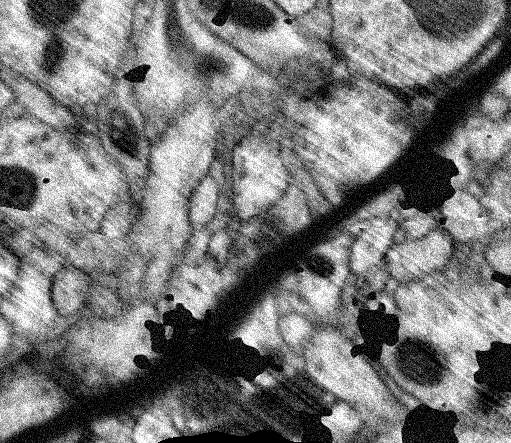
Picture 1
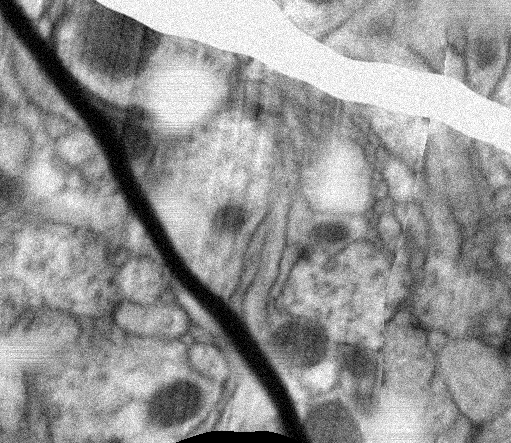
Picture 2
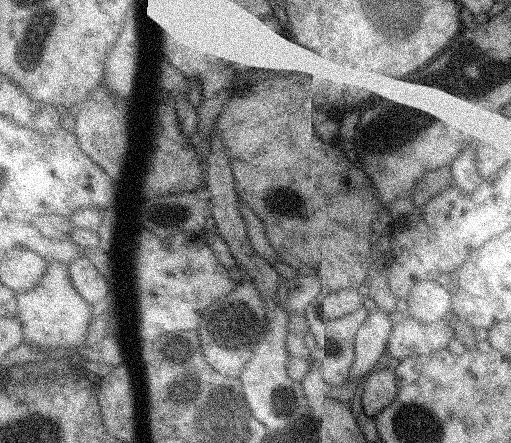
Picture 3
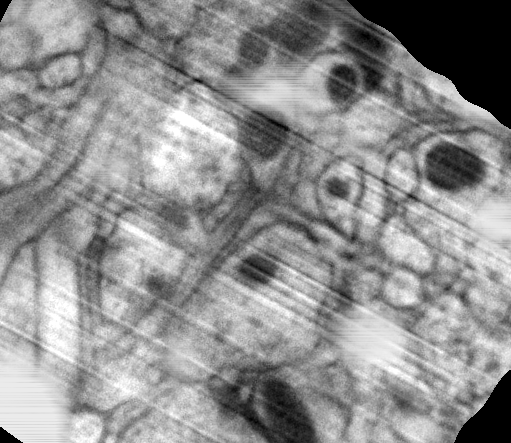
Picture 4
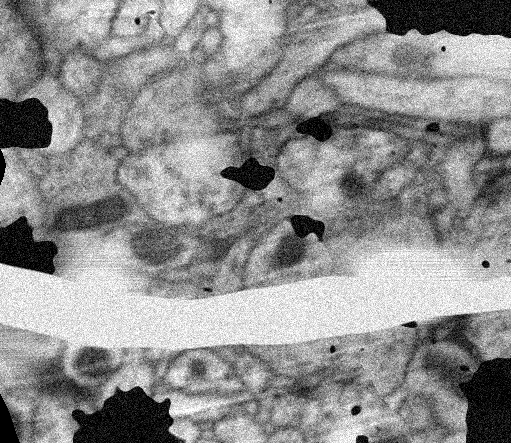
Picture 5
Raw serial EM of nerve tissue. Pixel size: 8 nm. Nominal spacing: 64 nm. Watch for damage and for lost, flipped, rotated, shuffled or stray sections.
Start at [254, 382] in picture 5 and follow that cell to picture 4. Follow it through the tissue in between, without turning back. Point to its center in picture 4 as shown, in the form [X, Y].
[331, 244]

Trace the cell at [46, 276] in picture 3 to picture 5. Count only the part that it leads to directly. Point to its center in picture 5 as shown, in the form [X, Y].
[73, 10]

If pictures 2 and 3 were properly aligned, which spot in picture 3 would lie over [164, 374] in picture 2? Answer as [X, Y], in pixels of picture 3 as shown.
[418, 397]

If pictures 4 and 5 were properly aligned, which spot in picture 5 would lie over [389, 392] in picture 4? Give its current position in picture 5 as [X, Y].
[391, 441]

